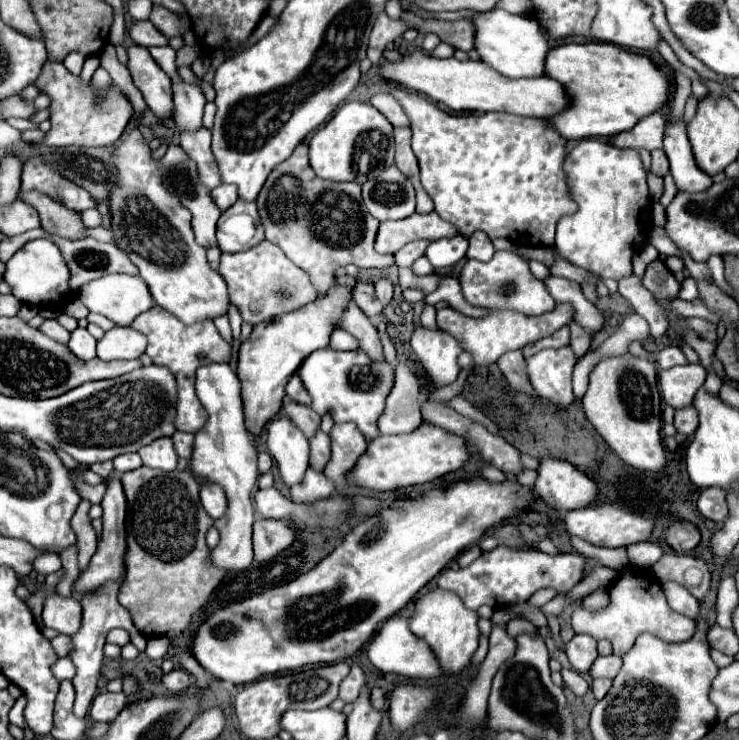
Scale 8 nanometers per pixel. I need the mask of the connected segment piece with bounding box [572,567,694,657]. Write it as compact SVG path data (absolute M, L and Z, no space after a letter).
M626 567L608 590L610 605L598 613L590 613L582 607L576 607L572 613L572 629L576 633L586 633L594 639L608 639L614 647L614 655L620 655L620 657L624 653L628 653L630 647L634 645L636 637L646 631L656 637L662 637L668 643L688 641L694 635L694 619L674 613L668 607L662 589L654 587L654 585L658 585L658 583L650 577L650 573L638 571L638 569L634 571L632 567Z

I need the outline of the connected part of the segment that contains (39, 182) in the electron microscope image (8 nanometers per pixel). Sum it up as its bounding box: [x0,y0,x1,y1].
[22,157,96,211]

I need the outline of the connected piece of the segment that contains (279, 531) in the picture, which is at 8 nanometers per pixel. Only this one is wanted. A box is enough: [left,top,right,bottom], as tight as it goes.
[254,519,294,561]

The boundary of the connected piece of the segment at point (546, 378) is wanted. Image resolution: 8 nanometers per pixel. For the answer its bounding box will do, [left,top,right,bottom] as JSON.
[526,347,576,407]

